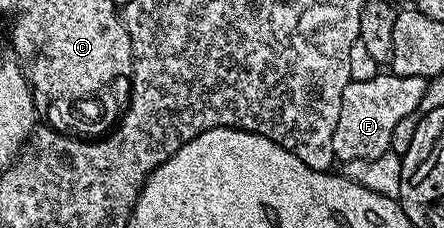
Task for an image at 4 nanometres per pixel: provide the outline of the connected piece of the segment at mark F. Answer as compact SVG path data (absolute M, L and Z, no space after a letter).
M380 72L375 75L373 80L361 80L360 82L350 82L345 88L345 92L341 96L341 116L337 120L337 132L333 132L333 152L335 153L336 159L340 163L350 164L353 162L364 162L370 158L376 158L382 154L388 153L391 148L391 141L393 140L393 128L397 128L397 124L401 124L401 120L405 120L405 116L415 114L419 110L421 104L421 96L425 96L427 91L428 79L422 78L421 76L397 76L390 72Z

